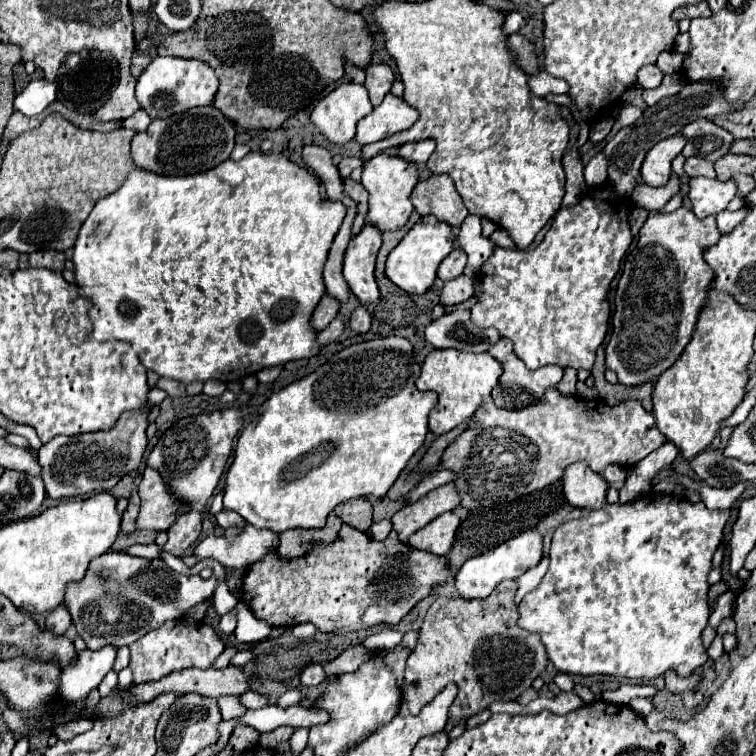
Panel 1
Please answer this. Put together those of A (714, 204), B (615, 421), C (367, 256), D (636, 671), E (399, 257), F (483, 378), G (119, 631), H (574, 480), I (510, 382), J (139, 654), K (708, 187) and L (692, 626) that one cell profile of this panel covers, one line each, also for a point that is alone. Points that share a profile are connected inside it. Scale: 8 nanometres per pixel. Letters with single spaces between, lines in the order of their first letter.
A K
B
C
D L
E
F
G
H
I
J

